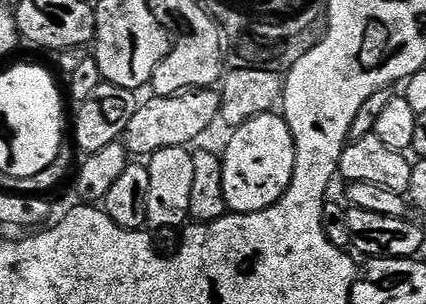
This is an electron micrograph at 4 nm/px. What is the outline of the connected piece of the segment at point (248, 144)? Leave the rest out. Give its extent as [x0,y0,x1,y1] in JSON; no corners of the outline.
[221,111,297,213]

